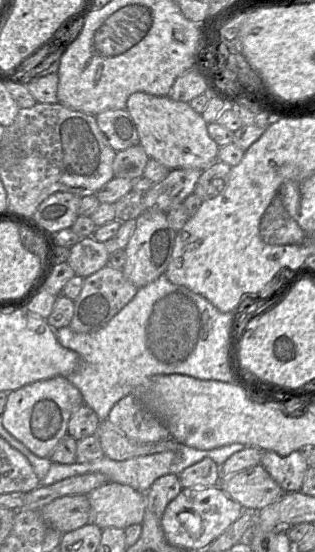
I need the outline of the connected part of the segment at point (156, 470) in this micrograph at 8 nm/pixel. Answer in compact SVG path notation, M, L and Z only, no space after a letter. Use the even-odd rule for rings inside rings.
M233 443L230 445L214 448L211 450L199 450L184 444L178 444L178 448L173 451L166 451L146 456L134 457L125 461L115 461L105 455L100 459L87 462L87 463L73 463L73 464L60 464L52 462L52 465L41 482L41 485L52 485L64 479L83 475L87 473L101 473L104 474L111 483L119 483L128 485L136 491L146 494L152 484L160 477L168 474L178 475L187 467L198 463L204 458L212 459L218 466L222 466L224 462L231 457L234 453L239 452L246 448L244 444Z

